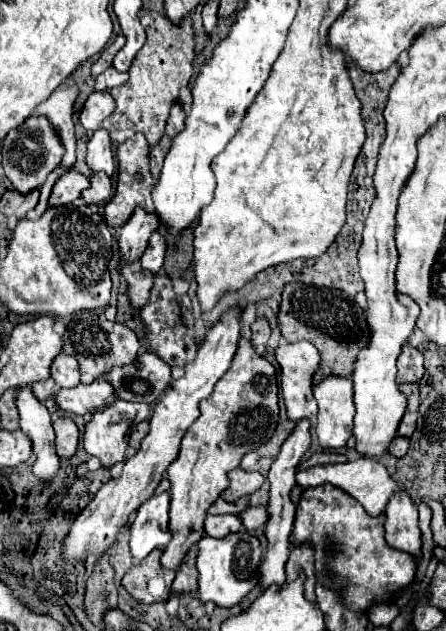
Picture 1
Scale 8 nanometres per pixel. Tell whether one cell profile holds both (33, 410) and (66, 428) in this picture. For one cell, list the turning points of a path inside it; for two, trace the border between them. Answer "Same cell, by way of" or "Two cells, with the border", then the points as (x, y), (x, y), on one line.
Two cells, with the border (54, 418), (52, 425), (55, 433), (56, 453), (58, 454), (58, 457), (61, 457), (61, 460), (63, 462)

